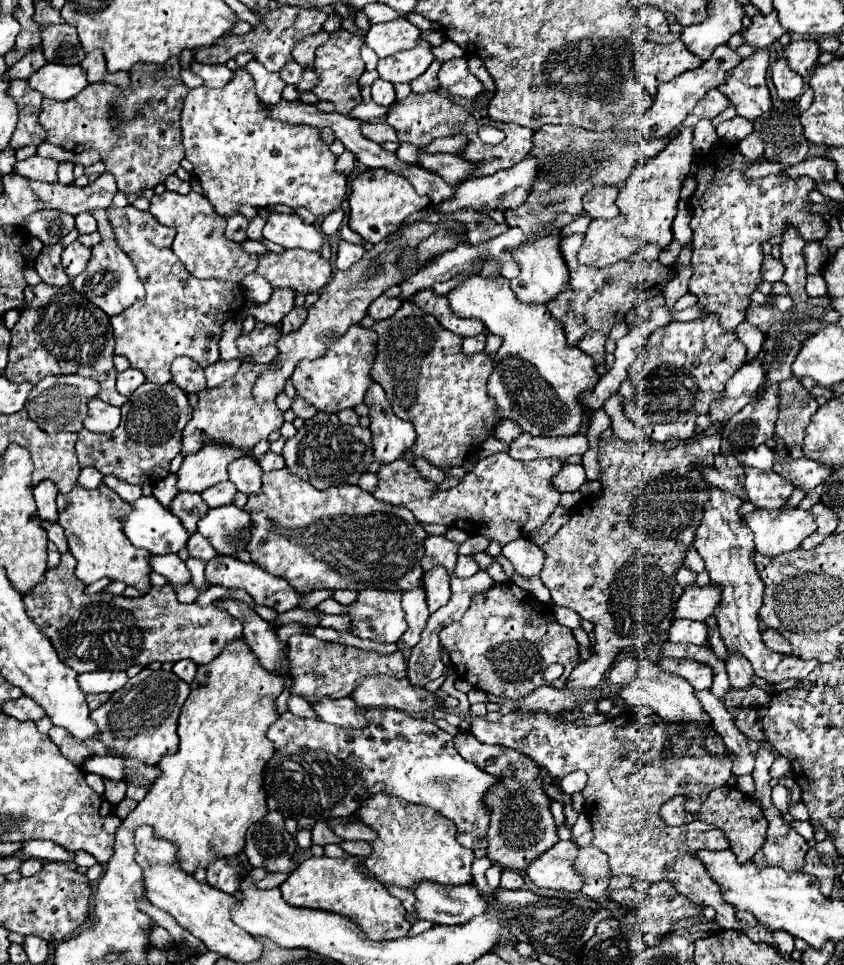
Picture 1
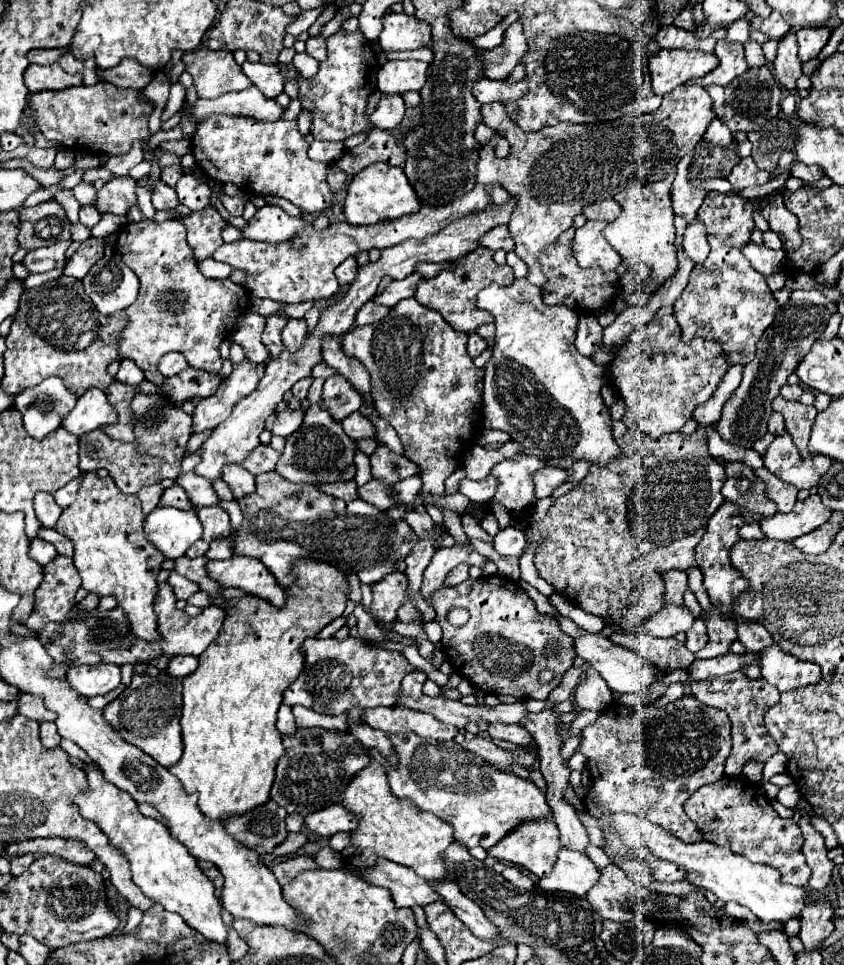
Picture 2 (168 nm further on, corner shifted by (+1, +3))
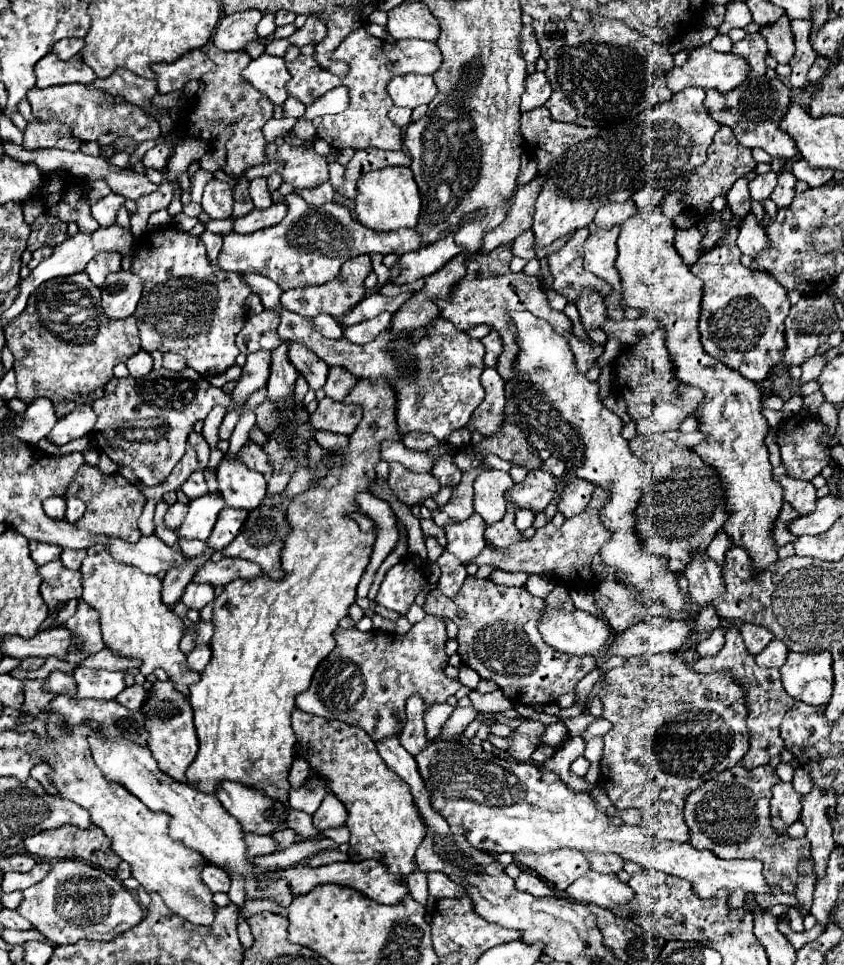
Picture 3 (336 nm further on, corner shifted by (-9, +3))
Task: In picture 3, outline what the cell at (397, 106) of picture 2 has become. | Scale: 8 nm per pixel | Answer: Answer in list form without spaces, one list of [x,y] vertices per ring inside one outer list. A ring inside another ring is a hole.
[[[393,105],[389,109],[389,119],[399,127],[407,127],[411,123],[411,109],[403,109],[403,107]]]

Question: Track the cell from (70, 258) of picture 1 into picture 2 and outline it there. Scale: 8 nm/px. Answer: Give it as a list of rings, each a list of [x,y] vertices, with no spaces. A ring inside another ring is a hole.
[[[87,239],[85,243],[81,243],[81,247],[75,251],[75,255],[71,257],[71,261],[65,265],[65,275],[75,277],[75,279],[83,279],[87,275],[87,271],[103,257],[103,239]]]

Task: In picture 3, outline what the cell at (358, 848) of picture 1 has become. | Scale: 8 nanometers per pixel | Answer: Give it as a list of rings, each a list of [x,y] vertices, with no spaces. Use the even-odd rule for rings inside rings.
[[[335,827],[335,829],[329,829],[329,831],[323,831],[323,835],[325,835],[325,837],[329,837],[329,839],[333,839],[337,845],[347,843],[347,841],[349,841],[349,837],[351,837],[347,827]]]

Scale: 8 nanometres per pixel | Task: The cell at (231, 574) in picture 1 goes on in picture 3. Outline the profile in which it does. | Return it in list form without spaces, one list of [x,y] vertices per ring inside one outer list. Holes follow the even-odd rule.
[[[221,559],[219,563],[207,563],[203,565],[193,581],[195,583],[209,583],[209,585],[227,585],[235,579],[259,579],[263,577],[263,569],[255,565],[253,561],[243,559]]]

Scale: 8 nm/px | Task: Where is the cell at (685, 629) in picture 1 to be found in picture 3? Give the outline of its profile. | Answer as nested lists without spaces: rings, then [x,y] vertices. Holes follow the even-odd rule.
[[[717,627],[707,639],[703,639],[697,645],[697,653],[701,657],[709,657],[709,655],[715,655],[723,645],[725,645],[725,631],[721,627]]]

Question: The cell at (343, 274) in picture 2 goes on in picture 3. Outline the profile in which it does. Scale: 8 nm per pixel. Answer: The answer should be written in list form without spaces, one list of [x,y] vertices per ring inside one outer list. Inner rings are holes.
[[[359,255],[353,257],[351,261],[343,263],[343,269],[339,273],[339,277],[327,285],[319,285],[319,287],[301,287],[301,289],[289,289],[281,295],[281,303],[289,309],[295,311],[299,315],[305,317],[315,317],[319,313],[327,313],[331,317],[343,317],[347,311],[351,311],[363,297],[365,297],[365,277],[371,273],[371,259],[369,255]]]

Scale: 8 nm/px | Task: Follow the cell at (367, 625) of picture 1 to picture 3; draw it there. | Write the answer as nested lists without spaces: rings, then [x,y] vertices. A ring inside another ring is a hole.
[[[405,557],[405,561],[397,563],[387,571],[375,601],[385,609],[393,609],[405,615],[415,603],[415,597],[419,595],[423,583],[425,579],[419,567],[409,557]]]

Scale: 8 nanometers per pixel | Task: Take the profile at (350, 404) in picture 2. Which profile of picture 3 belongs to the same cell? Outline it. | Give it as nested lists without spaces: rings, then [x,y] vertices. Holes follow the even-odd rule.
[[[331,397],[321,399],[317,411],[311,415],[311,423],[315,429],[343,435],[351,435],[361,419],[363,419],[361,405],[345,405],[341,401],[333,401]]]

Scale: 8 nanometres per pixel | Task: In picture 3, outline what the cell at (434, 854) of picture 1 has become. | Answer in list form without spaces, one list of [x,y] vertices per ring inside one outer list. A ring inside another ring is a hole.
[[[299,709],[293,711],[293,731],[299,737],[301,755],[307,755],[311,767],[329,779],[331,791],[345,803],[349,811],[349,859],[377,859],[383,861],[391,873],[401,875],[419,871],[415,851],[427,835],[427,825],[415,805],[415,799],[411,797],[409,785],[391,769],[387,769],[373,739],[367,737],[367,733],[359,727],[327,721]]]

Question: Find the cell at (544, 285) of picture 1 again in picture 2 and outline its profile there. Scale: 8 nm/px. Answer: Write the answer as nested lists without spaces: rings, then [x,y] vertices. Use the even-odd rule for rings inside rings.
[[[681,85],[663,97],[657,111],[639,113],[593,125],[557,123],[541,131],[523,131],[509,119],[503,103],[483,105],[483,121],[497,129],[511,145],[509,157],[499,159],[489,147],[481,149],[477,163],[477,183],[501,183],[511,195],[519,195],[519,205],[509,221],[509,231],[515,241],[515,253],[527,263],[527,281],[541,287],[545,275],[537,261],[537,253],[555,243],[557,237],[573,225],[573,217],[585,205],[613,199],[615,193],[627,191],[633,185],[653,183],[659,177],[675,171],[677,163],[695,149],[715,119],[709,93],[699,85]]]

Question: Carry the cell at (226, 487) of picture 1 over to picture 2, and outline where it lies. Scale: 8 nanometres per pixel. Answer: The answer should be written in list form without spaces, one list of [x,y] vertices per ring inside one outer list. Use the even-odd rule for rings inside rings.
[[[195,471],[183,473],[177,477],[177,485],[183,487],[183,491],[187,493],[189,501],[195,507],[203,507],[203,505],[217,505],[219,497],[215,495],[215,491],[211,489],[211,481],[205,481],[205,477],[197,475]]]

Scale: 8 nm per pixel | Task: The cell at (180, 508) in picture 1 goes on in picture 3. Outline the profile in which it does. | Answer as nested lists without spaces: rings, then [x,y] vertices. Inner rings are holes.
[[[177,501],[175,505],[171,505],[169,509],[167,509],[167,515],[165,515],[165,525],[167,527],[171,527],[171,529],[177,529],[179,525],[181,525],[181,521],[183,521],[183,517],[187,515],[187,505],[185,503],[181,503],[181,501]]]

